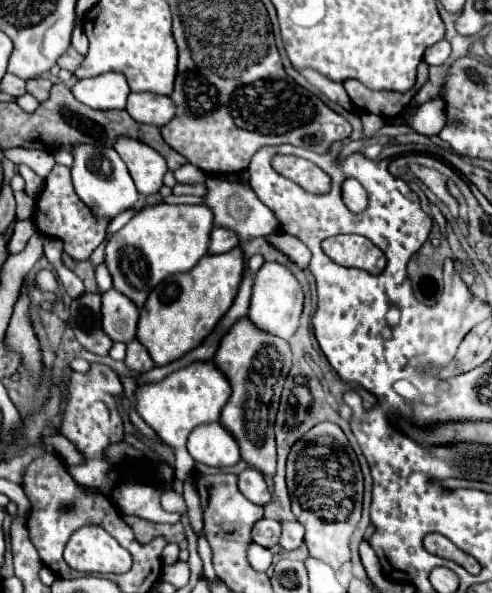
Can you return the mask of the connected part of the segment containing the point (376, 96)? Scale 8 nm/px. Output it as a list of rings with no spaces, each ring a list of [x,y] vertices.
[[[421,63],[421,81],[415,83],[413,89],[409,89],[407,93],[391,93],[391,91],[371,91],[367,89],[363,83],[356,79],[348,79],[343,85],[352,101],[356,101],[358,108],[364,111],[375,113],[379,117],[391,119],[401,115],[409,101],[415,97],[415,93],[427,83],[427,63]]]

